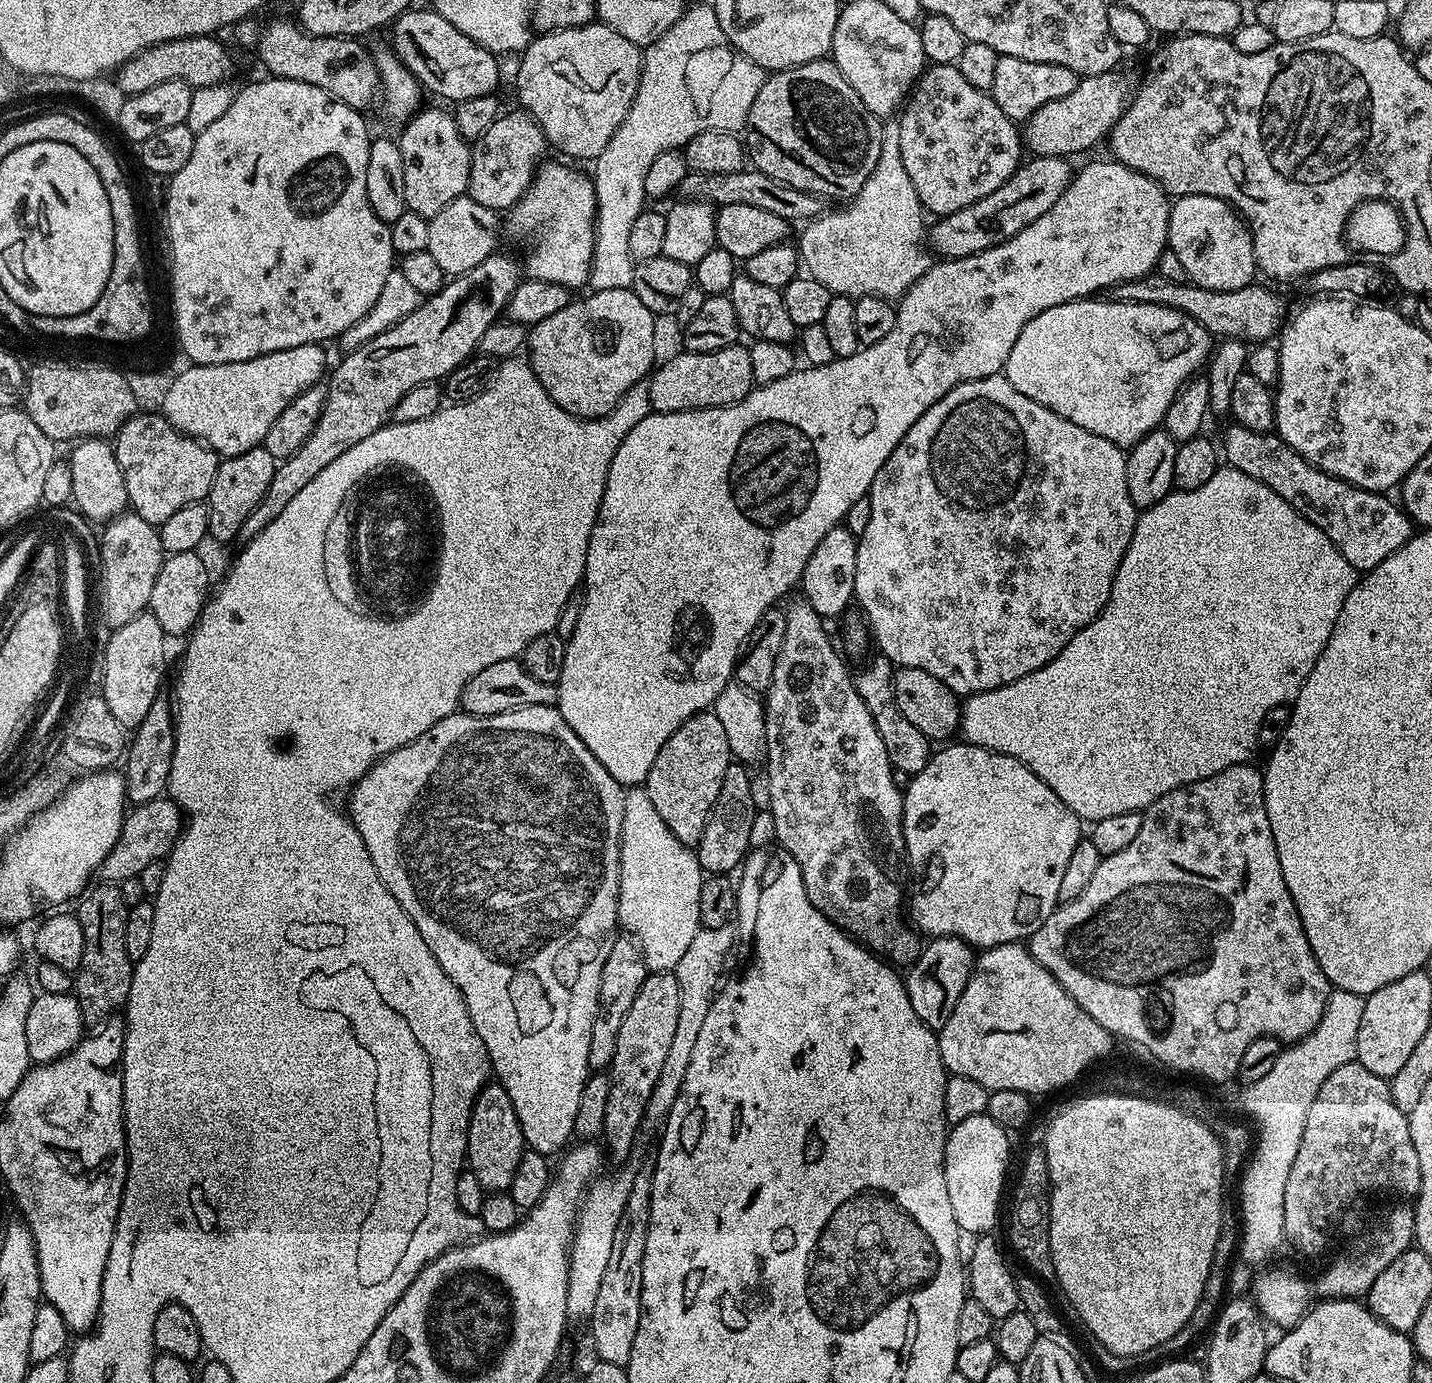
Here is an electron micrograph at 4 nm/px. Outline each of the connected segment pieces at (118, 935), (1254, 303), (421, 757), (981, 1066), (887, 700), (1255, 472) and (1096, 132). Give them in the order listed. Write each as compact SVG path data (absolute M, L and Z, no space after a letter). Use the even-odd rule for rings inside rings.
M100 882L97 885L97 888L89 887L79 897L80 909L74 912L80 920L84 939L82 962L74 973L74 995L88 1026L107 1021L111 1012L119 1008L121 1011L127 1005L134 967L134 961L126 954L126 922L130 906L115 883Z
M1149 274L1142 278L1123 280L1107 289L1107 299L1123 304L1157 304L1170 306L1198 322L1207 332L1216 338L1235 338L1245 342L1268 342L1279 333L1285 319L1284 300L1276 292L1263 288L1259 282L1246 285L1245 288L1223 292L1210 290L1194 283L1179 284L1170 282L1158 274Z
M539 704L493 716L453 714L442 718L433 728L426 730L424 736L419 736L414 742L394 750L389 756L384 756L377 764L374 764L370 771L351 789L352 801L349 802L348 808L346 807L347 815L350 817L352 825L358 830L382 882L390 890L390 894L394 894L394 898L400 903L402 910L406 910L406 914L410 914L414 926L418 926L418 934L422 934L422 942L426 942L426 946L430 946L430 954L434 954L434 958L442 966L442 970L446 970L450 982L454 982L454 986L458 986L458 990L464 995L470 1022L474 1022L474 1030L478 1034L478 1038L482 1038L482 1046L486 1046L491 1071L498 1083L506 1090L506 1094L510 1094L514 1114L518 1114L518 1126L522 1126L525 1145L531 1151L540 1152L546 1157L551 1157L552 1152L558 1151L557 1153L559 1153L573 1139L574 1114L578 1114L578 1098L582 1098L582 1086L587 1082L590 1075L588 1066L590 1030L594 1026L594 1018L600 1005L598 990L602 982L602 966L606 966L606 958L609 956L618 935L616 915L618 914L618 890L620 889L620 835L622 834L624 793L625 789L605 770L602 762L598 762L598 758L594 758L594 754L590 754L590 750L584 745L582 738L578 738L578 734L574 734L574 730L570 730L570 726L562 718L559 707Z
M1020 942L986 948L975 957L966 990L962 990L962 998L958 998L950 1018L946 1018L946 1026L939 1028L938 1035L942 1062L951 1075L974 1078L978 1086L989 1092L1018 1090L1029 1094L1066 1087L1095 1060L1102 1059L1114 1043L1112 1033L1098 1026L1098 1022L1066 994L1054 974L1039 964Z
M879 654L873 656L873 660L860 673L858 671L855 673L854 683L858 694L862 698L862 702L866 702L866 706L874 718L874 726L878 726L878 734L882 734L882 746L886 746L886 754L890 758L893 769L897 773L921 772L928 765L928 760L933 754L933 745L928 736L922 734L922 730L917 730L911 722L906 722L906 718L902 718L902 714L894 702L894 686L892 685L894 665L892 661Z
M1235 422L1229 425L1224 432L1224 448L1222 444L1223 459L1224 456L1228 459L1225 460L1227 467L1242 470L1242 474L1250 474L1250 478L1258 478L1258 482L1270 486L1278 498L1286 498L1298 514L1314 522L1314 526L1334 542L1334 550L1338 550L1357 573L1376 568L1414 534L1407 513L1394 500L1388 500L1387 495L1366 491L1318 470L1272 432L1255 432Z
M1121 70L1103 72L1097 76L1085 76L1080 79L1074 91L1066 94L1066 98L1054 98L1054 102L1046 102L1023 125L1022 144L1025 149L1029 148L1032 156L1062 156L1072 158L1075 152L1084 152L1092 148L1096 143L1103 141L1111 133L1113 126L1122 118L1124 111L1128 109L1128 101L1132 99L1134 83Z

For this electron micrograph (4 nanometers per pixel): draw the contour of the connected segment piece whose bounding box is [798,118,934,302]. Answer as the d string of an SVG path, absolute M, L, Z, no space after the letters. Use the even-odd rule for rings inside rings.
M888 118L883 121L882 154L878 154L878 162L874 170L870 170L870 178L862 186L857 196L841 212L828 212L809 219L800 232L798 251L803 271L812 279L822 282L838 296L880 296L892 302L904 295L908 288L926 270L932 267L934 260L926 244L926 223L922 215L920 199L914 190L914 182L910 182L910 174L906 174L906 166L902 166L902 150L898 150L899 119Z

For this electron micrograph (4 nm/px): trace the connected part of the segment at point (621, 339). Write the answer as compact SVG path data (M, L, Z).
M631 288L589 293L585 300L573 299L550 318L531 325L526 336L526 359L538 382L562 410L595 420L608 415L630 386L641 383L653 371L658 320Z

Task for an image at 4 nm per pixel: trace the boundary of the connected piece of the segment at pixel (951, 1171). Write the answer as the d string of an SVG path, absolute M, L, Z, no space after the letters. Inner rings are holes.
M986 1114L966 1118L966 1122L951 1125L944 1147L944 1173L946 1190L950 1194L950 1206L954 1209L954 1218L961 1233L988 1234L993 1231L992 1227L1000 1216L1000 1195L1004 1192L1004 1175L1008 1172L1008 1136L1009 1133Z

